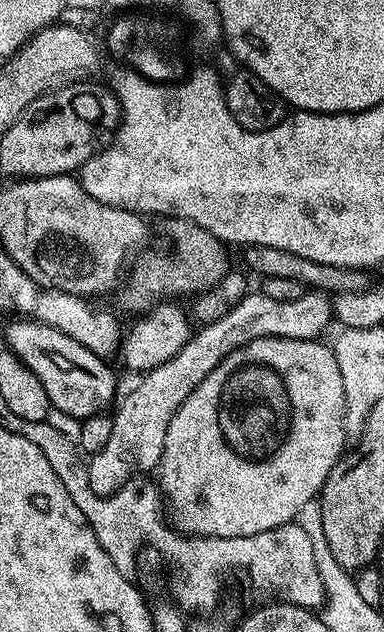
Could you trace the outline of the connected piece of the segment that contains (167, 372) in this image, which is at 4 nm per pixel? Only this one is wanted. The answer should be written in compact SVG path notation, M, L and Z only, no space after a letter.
M248 291L236 307L227 311L222 319L208 324L201 324L193 332L186 347L178 351L166 363L149 369L139 378L140 381L115 406L116 413L112 417L114 423L110 440L102 451L91 454L87 462L90 487L100 497L108 497L116 493L134 475L148 475L160 464L160 456L166 443L166 431L170 427L170 419L178 411L178 407L192 394L194 387L214 371L226 355L230 355L238 347L263 337L281 337L291 341L315 341L323 338L328 324L333 324L334 314L329 294L319 291L305 291L298 299L290 299L282 303L278 299L270 299L262 291Z

